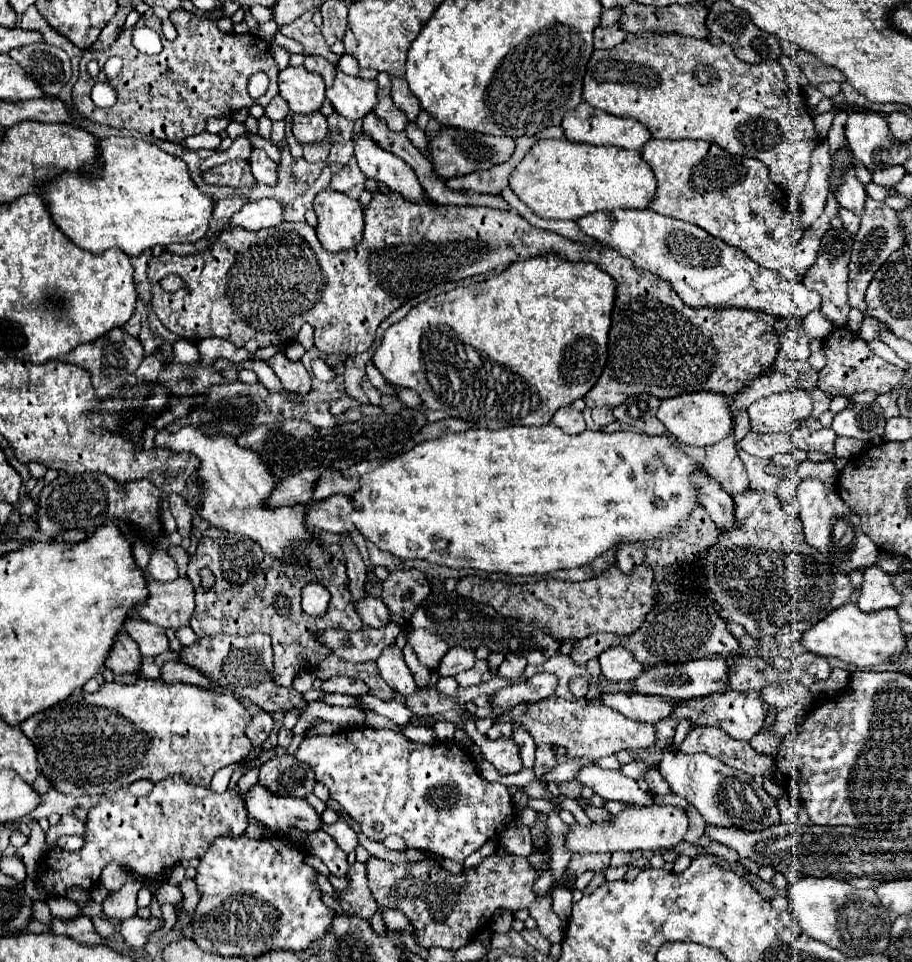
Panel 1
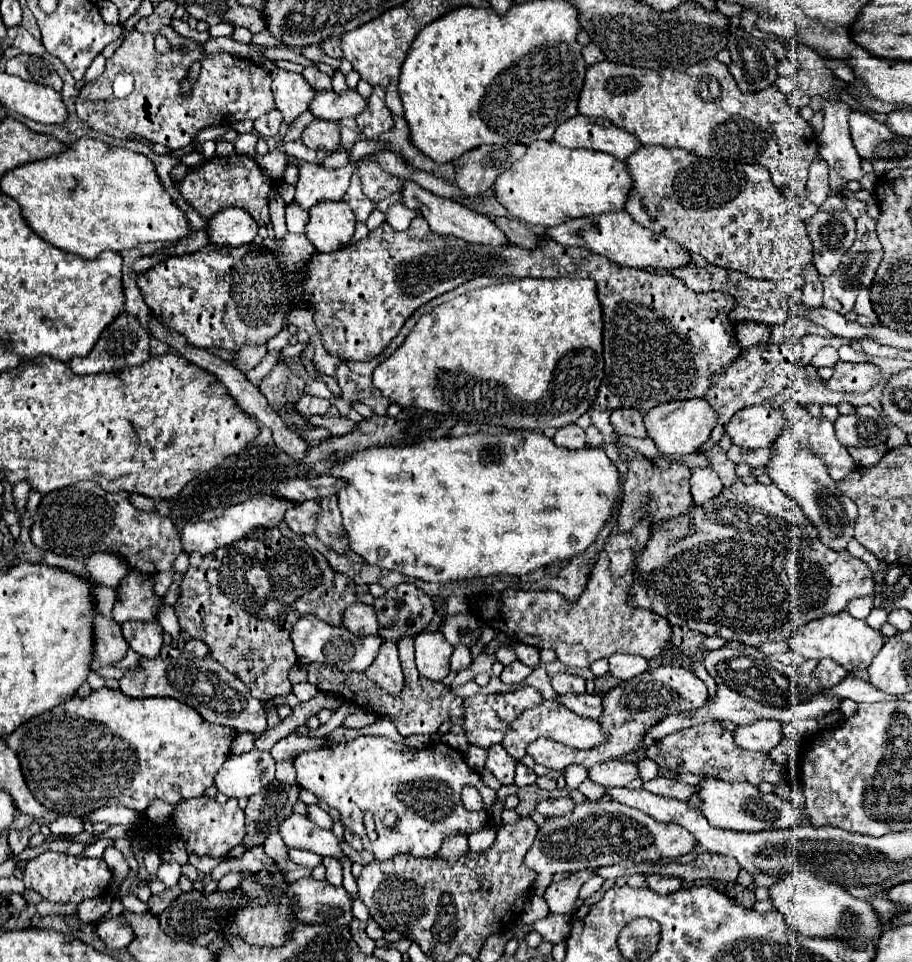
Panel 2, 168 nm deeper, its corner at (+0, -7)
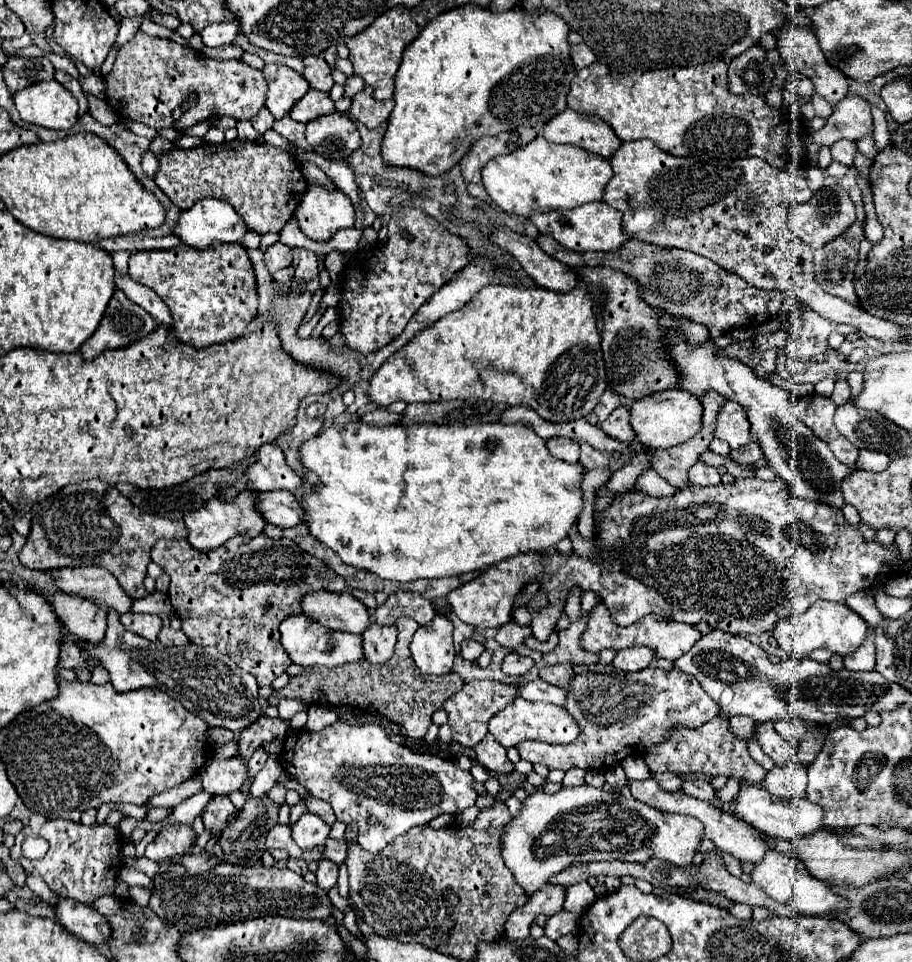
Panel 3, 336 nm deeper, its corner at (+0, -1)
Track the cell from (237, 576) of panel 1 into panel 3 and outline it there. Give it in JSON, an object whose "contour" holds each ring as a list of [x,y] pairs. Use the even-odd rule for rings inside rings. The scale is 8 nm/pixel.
{"contour":[[[259,534],[257,538],[237,536],[213,552],[193,550],[193,546],[189,546],[185,540],[159,540],[151,554],[153,562],[163,566],[163,570],[171,576],[169,600],[175,614],[181,618],[183,632],[189,636],[189,640],[197,646],[215,646],[239,668],[253,674],[259,686],[271,686],[271,682],[291,666],[285,648],[281,648],[279,624],[287,616],[301,612],[301,602],[305,596],[321,590],[337,594],[347,590],[345,578],[287,538],[273,540],[265,534]]]}

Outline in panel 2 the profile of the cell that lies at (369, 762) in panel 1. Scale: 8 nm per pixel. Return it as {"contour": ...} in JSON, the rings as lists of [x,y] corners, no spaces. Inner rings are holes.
{"contour":[[[363,736],[351,742],[341,742],[341,744],[325,744],[317,750],[303,752],[295,758],[295,770],[297,770],[297,782],[301,788],[307,788],[313,792],[319,800],[325,800],[331,808],[339,810],[343,826],[347,826],[351,832],[355,832],[361,840],[365,850],[369,850],[375,860],[383,862],[389,860],[397,852],[409,852],[413,856],[433,856],[439,852],[443,838],[451,834],[473,834],[477,830],[483,830],[489,822],[487,808],[495,802],[495,790],[485,786],[475,770],[471,770],[461,756],[461,752],[453,750],[451,746],[443,742],[431,742],[423,750],[413,750],[403,744],[397,744],[389,738],[383,736]],[[465,786],[475,786],[483,798],[483,810],[479,812],[467,812],[461,802],[461,790]],[[393,810],[399,816],[399,824],[395,830],[389,830],[383,826],[383,816]],[[373,812],[375,824],[377,824],[377,834],[379,838],[375,842],[369,842],[365,828],[363,828],[363,814]]]}

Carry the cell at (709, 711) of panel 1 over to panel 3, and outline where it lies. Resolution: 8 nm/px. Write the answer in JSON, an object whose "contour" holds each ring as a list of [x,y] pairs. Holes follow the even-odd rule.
{"contour":[[[769,720],[769,722],[763,722],[763,724],[757,724],[755,730],[753,730],[753,740],[761,746],[761,750],[765,754],[769,754],[773,758],[775,764],[783,764],[783,762],[789,762],[795,754],[795,750],[787,744],[787,740],[775,730],[775,722]]]}

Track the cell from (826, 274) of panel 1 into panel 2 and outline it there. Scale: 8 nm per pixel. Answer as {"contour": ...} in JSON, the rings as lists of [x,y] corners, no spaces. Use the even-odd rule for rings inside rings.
{"contour":[[[845,210],[817,212],[805,220],[805,226],[813,242],[815,268],[821,274],[831,274],[855,240],[855,218]]]}

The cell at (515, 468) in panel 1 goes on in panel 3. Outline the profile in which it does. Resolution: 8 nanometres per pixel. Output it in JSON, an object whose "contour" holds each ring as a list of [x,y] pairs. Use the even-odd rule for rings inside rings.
{"contour":[[[351,422],[345,426],[327,428],[323,434],[317,434],[309,438],[301,446],[301,464],[313,470],[321,486],[317,490],[311,490],[301,496],[301,506],[305,508],[303,520],[309,526],[309,532],[327,544],[331,550],[335,550],[345,564],[351,564],[355,568],[369,570],[377,574],[379,578],[387,580],[399,580],[399,582],[411,582],[417,578],[449,578],[459,576],[463,572],[481,570],[487,566],[493,566],[505,558],[513,558],[521,552],[543,552],[551,546],[555,546],[559,540],[567,538],[569,532],[577,526],[579,516],[583,512],[583,490],[581,482],[585,478],[585,468],[581,462],[569,464],[559,458],[553,458],[547,450],[547,442],[543,438],[537,438],[533,430],[521,424],[471,424],[471,426],[437,426],[437,424],[419,424],[419,426],[367,426],[359,422]]]}

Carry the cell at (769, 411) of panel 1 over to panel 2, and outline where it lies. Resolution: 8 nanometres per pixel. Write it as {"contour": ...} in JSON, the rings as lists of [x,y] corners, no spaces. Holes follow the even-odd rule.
{"contour":[[[749,406],[749,408],[743,408],[741,412],[737,412],[729,424],[725,426],[725,434],[731,436],[731,442],[739,448],[745,448],[745,450],[757,450],[757,448],[769,448],[771,440],[775,440],[777,432],[781,432],[781,428],[785,426],[783,422],[783,416],[779,412],[779,408],[773,408],[773,406]]]}

